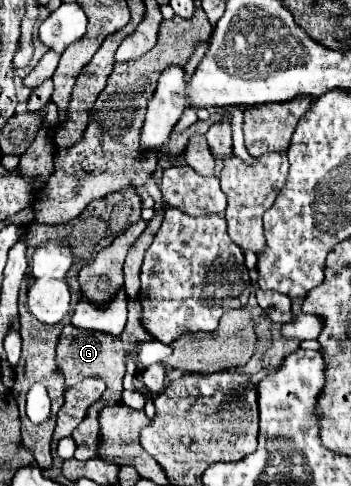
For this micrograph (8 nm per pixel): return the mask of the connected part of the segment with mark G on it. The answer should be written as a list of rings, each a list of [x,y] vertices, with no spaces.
[[[136,298],[128,300],[128,322],[126,322],[124,332],[116,338],[106,336],[104,332],[90,332],[90,330],[82,330],[82,328],[72,328],[72,324],[64,328],[56,352],[58,352],[58,366],[66,376],[66,384],[78,384],[84,378],[96,376],[96,378],[102,378],[108,386],[104,396],[88,408],[86,418],[80,422],[80,426],[72,434],[74,440],[78,442],[78,450],[76,450],[78,460],[90,460],[90,436],[92,436],[92,428],[98,428],[98,412],[110,404],[122,402],[122,392],[124,392],[122,378],[126,374],[126,356],[136,358],[138,356],[136,346],[140,342],[150,342],[150,340],[154,340],[154,336],[150,336],[146,332],[146,328],[142,328],[142,304]]]

